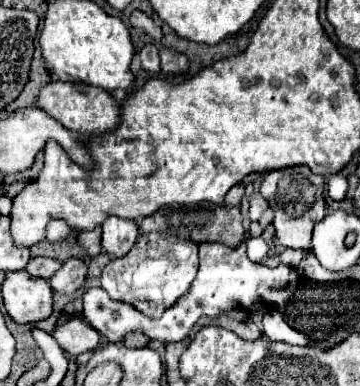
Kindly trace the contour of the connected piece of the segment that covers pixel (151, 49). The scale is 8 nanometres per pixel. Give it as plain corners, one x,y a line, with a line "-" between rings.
154,44
142,46
138,56
142,60
142,68
144,70
148,70
148,72
158,72
160,70
160,56
158,56
158,48

